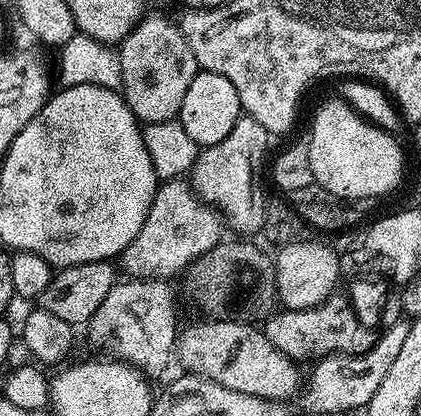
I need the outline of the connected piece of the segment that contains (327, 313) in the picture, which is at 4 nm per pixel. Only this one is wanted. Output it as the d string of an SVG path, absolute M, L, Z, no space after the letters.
M335 291L321 304L307 310L291 310L272 312L262 326L263 334L281 351L296 363L303 363L306 357L318 359L330 353L368 353L373 347L376 334L370 328L364 328L358 321L354 307L346 296Z

